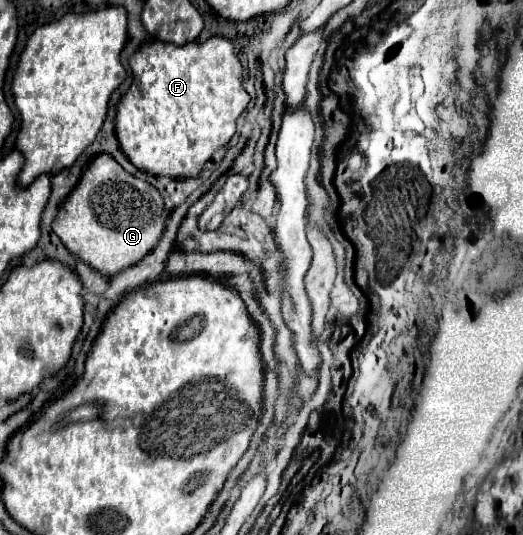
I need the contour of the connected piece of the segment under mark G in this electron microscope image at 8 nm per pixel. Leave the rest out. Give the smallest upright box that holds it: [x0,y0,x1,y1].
[52,154,166,278]

